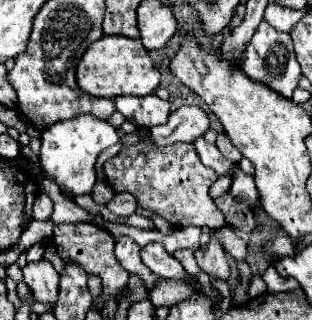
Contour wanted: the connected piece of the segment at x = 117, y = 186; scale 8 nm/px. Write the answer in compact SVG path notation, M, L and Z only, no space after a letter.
M141 132L141 142L127 148L127 154L133 160L107 160L103 166L105 178L115 192L133 194L139 208L163 216L175 228L193 224L217 230L225 224L221 210L209 196L209 188L217 180L217 174L201 164L193 144L177 142L171 146L157 146L149 138L149 132Z

